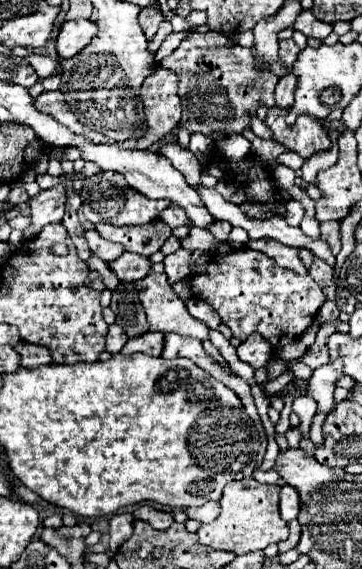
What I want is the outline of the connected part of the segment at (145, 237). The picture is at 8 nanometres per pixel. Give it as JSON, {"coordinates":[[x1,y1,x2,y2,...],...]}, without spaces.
{"coordinates":[[150,221,144,225,130,225,130,227,116,227,112,223,98,223,94,227,106,241,120,243,126,251,150,257,152,253,160,251,164,241,170,237,172,229,162,221]]}

